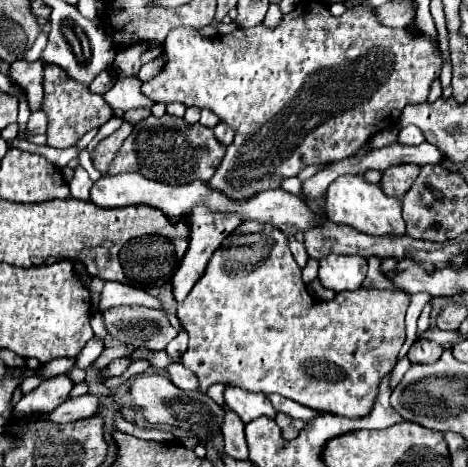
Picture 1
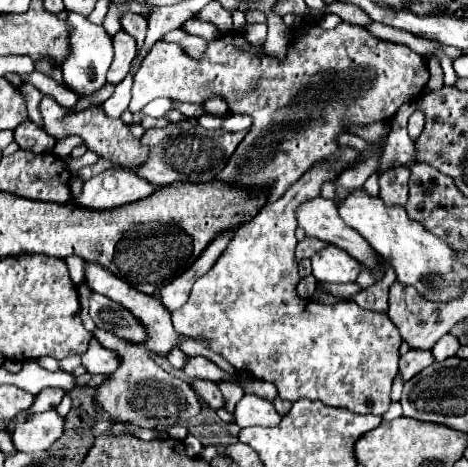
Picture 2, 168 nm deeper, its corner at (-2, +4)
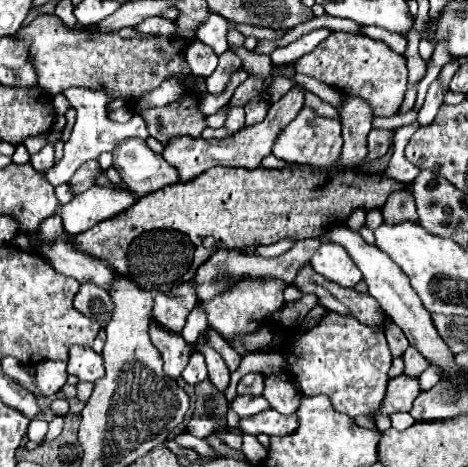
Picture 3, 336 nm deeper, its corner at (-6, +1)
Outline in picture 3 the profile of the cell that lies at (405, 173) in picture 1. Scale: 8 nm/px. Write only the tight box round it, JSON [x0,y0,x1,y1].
[383,190,417,224]

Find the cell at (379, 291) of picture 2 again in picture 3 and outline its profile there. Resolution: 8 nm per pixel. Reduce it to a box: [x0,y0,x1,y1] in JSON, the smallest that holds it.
[385,320,409,358]

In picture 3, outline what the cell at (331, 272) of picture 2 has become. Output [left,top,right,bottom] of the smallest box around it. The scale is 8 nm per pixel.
[309,238,361,286]

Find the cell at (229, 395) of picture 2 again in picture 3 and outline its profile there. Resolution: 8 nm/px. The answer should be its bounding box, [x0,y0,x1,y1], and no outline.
[197,332,231,392]

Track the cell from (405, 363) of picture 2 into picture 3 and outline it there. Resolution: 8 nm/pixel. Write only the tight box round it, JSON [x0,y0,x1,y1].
[377,376,419,416]

